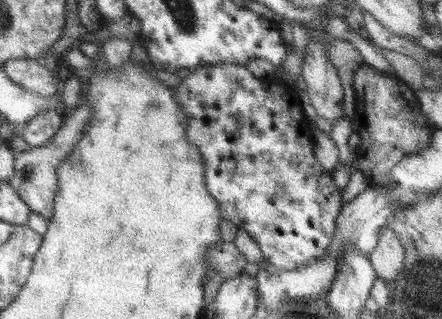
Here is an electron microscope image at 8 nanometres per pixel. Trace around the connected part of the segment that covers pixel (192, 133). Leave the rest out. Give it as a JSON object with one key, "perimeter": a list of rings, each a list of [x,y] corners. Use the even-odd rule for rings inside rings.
{"perimeter":[[[231,63],[219,66],[196,67],[188,76],[182,78],[180,84],[174,88],[174,101],[184,109],[184,113],[189,117],[186,138],[198,147],[198,151],[204,157],[204,163],[206,163],[206,170],[204,170],[206,189],[218,201],[220,215],[222,215],[223,219],[238,225],[238,228],[246,230],[258,244],[263,258],[280,270],[297,270],[298,268],[303,268],[312,259],[324,257],[325,249],[328,249],[330,239],[334,235],[336,217],[344,205],[341,193],[336,184],[334,184],[333,175],[330,172],[324,172],[324,168],[316,160],[313,134],[311,132],[312,126],[305,120],[299,94],[300,91],[294,84],[283,84],[277,75],[273,75],[270,82],[262,81],[254,77],[246,66],[232,65]]]}

